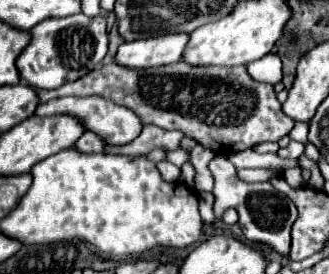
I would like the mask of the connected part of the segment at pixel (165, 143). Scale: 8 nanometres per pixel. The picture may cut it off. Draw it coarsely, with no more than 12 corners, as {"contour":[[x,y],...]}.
{"contour":[[145,125],[127,145],[105,153],[143,157],[153,149],[177,149],[183,135]]}

